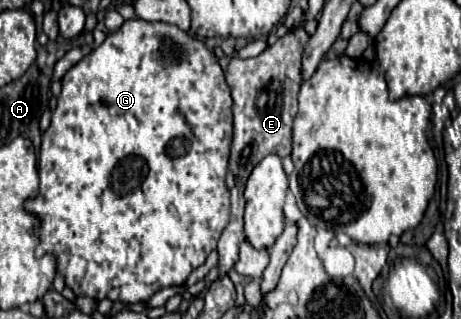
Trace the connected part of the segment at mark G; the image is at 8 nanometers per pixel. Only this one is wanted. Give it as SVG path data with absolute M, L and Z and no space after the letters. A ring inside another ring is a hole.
M132 19L126 21L116 33L110 33L106 37L106 41L102 45L98 45L90 55L86 55L80 63L76 63L62 79L62 93L58 97L58 105L56 111L52 113L52 121L50 127L46 129L46 133L42 135L42 147L40 147L40 159L38 159L38 175L40 175L40 191L36 197L26 199L24 207L28 213L36 215L40 221L38 227L38 237L40 243L36 247L36 255L42 257L46 253L56 257L56 269L58 273L64 277L66 285L76 293L76 295L88 295L96 301L100 301L102 297L110 299L110 301L122 301L122 303L138 303L138 301L150 301L150 297L154 293L158 293L164 287L172 287L172 285L184 285L184 281L188 279L188 275L198 269L208 253L216 247L224 227L228 225L230 219L230 191L226 187L226 167L228 167L228 157L230 157L230 141L232 141L232 111L230 111L230 97L228 101L224 99L208 99L206 97L206 105L216 105L216 115L212 109L210 121L202 127L194 127L190 129L186 123L186 117L182 115L180 109L180 101L178 95L184 93L186 89L200 89L200 91L228 91L228 85L224 81L224 73L220 69L220 65L216 63L214 55L204 47L204 43L196 37L192 37L190 33L180 31L174 25L166 25L166 23L146 23L142 19ZM130 157L138 157L142 159L142 167L130 167L130 163L126 163ZM134 171L134 175L130 177L128 173Z

